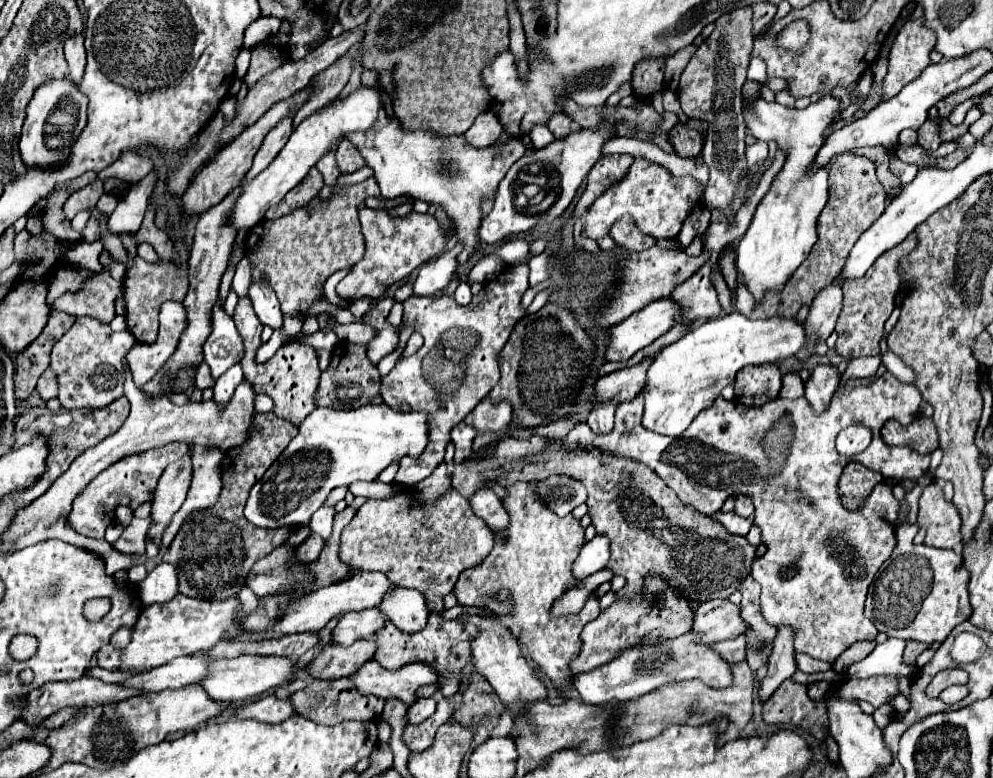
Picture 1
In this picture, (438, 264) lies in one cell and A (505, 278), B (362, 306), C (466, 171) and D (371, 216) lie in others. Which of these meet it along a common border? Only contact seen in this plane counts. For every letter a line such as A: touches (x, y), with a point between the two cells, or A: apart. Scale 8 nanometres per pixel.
A: touches (422, 296)
B: apart
C: touches (459, 253)
D: touches (427, 261)

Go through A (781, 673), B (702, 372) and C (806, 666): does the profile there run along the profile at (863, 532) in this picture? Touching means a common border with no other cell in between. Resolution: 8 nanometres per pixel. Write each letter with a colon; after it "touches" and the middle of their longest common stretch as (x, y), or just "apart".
A: touches (795, 634)
B: touches (665, 434)
C: touches (815, 657)

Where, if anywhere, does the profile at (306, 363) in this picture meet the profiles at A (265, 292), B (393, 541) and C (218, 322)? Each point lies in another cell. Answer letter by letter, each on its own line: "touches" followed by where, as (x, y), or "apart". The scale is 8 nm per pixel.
A: touches (254, 311)
B: apart
C: touches (241, 338)

